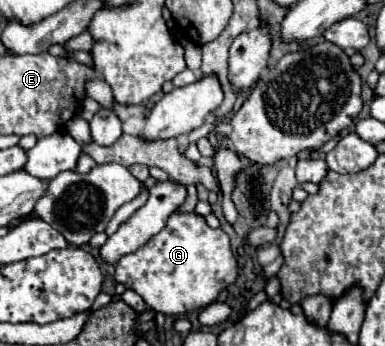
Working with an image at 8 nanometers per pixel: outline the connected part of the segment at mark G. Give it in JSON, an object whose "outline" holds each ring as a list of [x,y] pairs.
{"outline":[[[174,212],[154,238],[134,254],[120,258],[114,280],[140,294],[154,312],[176,316],[212,304],[236,280],[236,274],[238,262],[230,250],[228,234],[222,228],[210,228],[196,212]]]}

